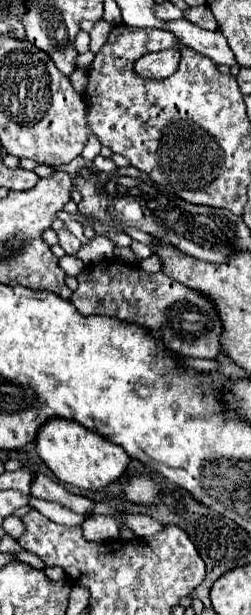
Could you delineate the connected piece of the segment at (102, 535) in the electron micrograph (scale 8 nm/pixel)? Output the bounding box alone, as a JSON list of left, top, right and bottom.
[82,515,118,543]

